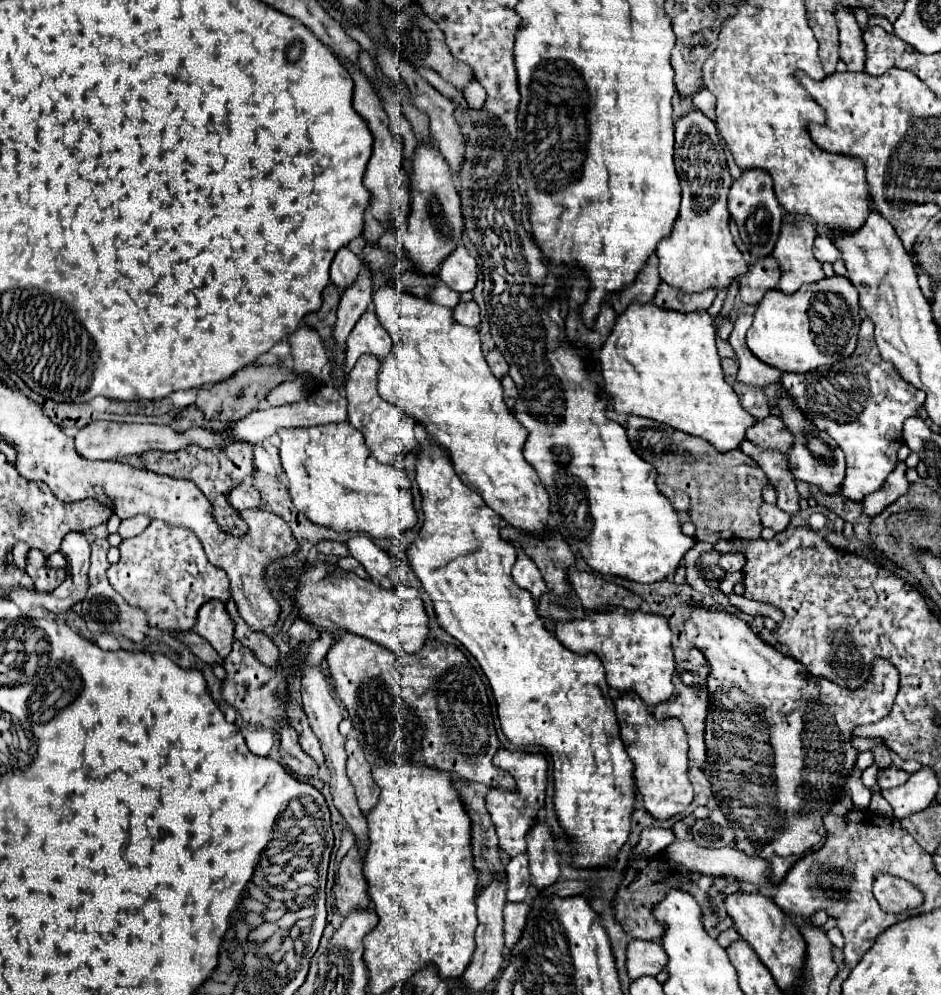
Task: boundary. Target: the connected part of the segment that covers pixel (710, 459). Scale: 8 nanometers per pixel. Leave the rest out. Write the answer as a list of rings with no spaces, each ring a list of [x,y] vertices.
[[[631,415],[625,419],[623,427],[633,451],[657,471],[657,483],[667,483],[671,489],[681,489],[689,495],[691,505],[687,513],[697,527],[697,541],[715,545],[723,539],[761,537],[757,509],[763,503],[761,491],[767,485],[767,477],[755,459],[741,449],[719,455],[711,451],[711,445],[703,443],[703,439],[691,439],[691,435],[681,435],[681,431],[643,417]]]

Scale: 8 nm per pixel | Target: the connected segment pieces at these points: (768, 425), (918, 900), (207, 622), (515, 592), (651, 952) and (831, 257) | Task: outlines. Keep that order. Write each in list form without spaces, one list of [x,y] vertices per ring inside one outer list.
[[[775,415],[757,421],[757,425],[751,427],[751,433],[747,433],[747,439],[763,451],[779,451],[783,455],[787,455],[795,443],[793,433]]]
[[[889,873],[875,875],[873,893],[887,913],[903,913],[907,909],[919,907],[923,902],[922,893],[913,883]]]
[[[211,599],[201,607],[195,631],[207,639],[221,657],[229,655],[233,645],[233,621],[221,601]]]
[[[435,445],[421,451],[417,457],[417,485],[423,495],[425,523],[407,555],[411,569],[433,599],[439,625],[477,659],[487,675],[497,701],[501,731],[507,741],[517,747],[539,745],[549,751],[555,767],[555,813],[565,835],[573,843],[573,865],[579,869],[609,867],[631,835],[635,781],[633,761],[625,755],[619,737],[615,703],[609,697],[599,657],[575,655],[567,651],[555,635],[545,631],[541,619],[535,615],[533,597],[511,579],[515,547],[501,539],[499,515],[483,503],[479,493],[461,483],[445,451],[439,451]]]
[[[639,939],[629,943],[629,947],[627,947],[627,973],[629,973],[631,979],[639,979],[643,975],[655,977],[665,967],[667,967],[667,953],[661,947],[661,943],[657,943],[657,941],[639,941]]]
[[[817,235],[815,237],[815,243],[813,243],[813,255],[815,259],[819,259],[821,263],[833,263],[839,259],[839,251],[837,247],[833,245],[831,237],[829,235]]]

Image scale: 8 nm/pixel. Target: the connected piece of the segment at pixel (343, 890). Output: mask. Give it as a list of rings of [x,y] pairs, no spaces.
[[[351,847],[339,863],[337,883],[333,889],[335,905],[343,917],[353,907],[367,907],[369,905],[367,881],[363,877],[361,867],[363,867],[363,863],[359,857],[359,851],[357,851],[357,847]]]

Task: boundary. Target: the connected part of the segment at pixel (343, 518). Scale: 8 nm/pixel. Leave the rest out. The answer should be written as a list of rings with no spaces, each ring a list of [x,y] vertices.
[[[329,423],[307,429],[279,429],[279,437],[281,463],[289,479],[289,495],[295,507],[301,513],[305,513],[305,517],[311,519],[311,523],[319,527],[329,527],[337,533],[341,531],[369,533],[375,539],[397,537],[415,527],[417,511],[413,505],[413,493],[407,475],[395,469],[393,465],[381,465],[379,461],[371,459],[363,435],[355,431],[355,427],[351,427],[349,423]]]

